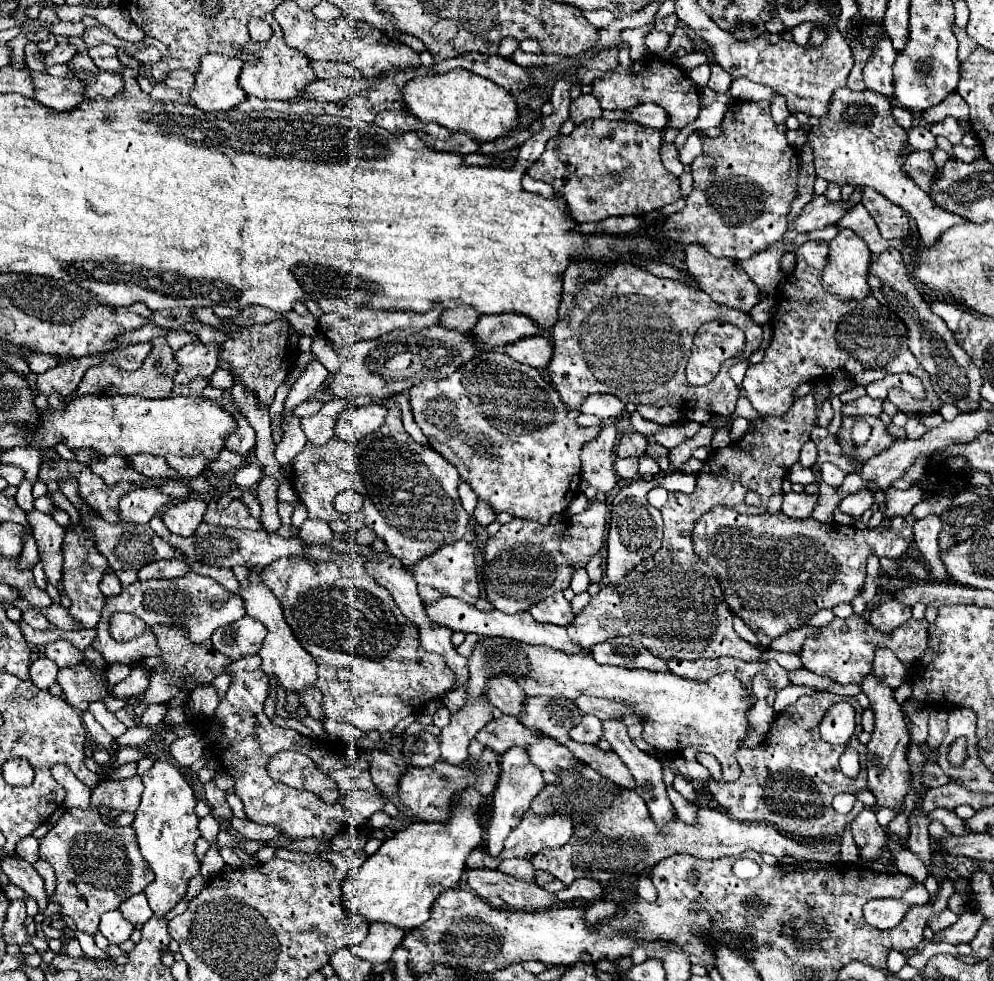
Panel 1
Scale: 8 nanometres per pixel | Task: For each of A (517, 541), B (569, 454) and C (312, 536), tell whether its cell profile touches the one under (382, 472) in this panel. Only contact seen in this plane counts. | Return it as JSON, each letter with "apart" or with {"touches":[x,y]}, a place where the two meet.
{"A":"apart","B":{"touches":[446,459]},"C":{"touches":[319,519]}}

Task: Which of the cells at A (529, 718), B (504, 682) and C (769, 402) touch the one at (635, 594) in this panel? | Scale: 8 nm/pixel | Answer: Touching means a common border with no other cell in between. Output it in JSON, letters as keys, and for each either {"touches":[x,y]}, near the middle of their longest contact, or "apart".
{"A":"apart","B":"apart","C":{"touches":[780,416]}}

